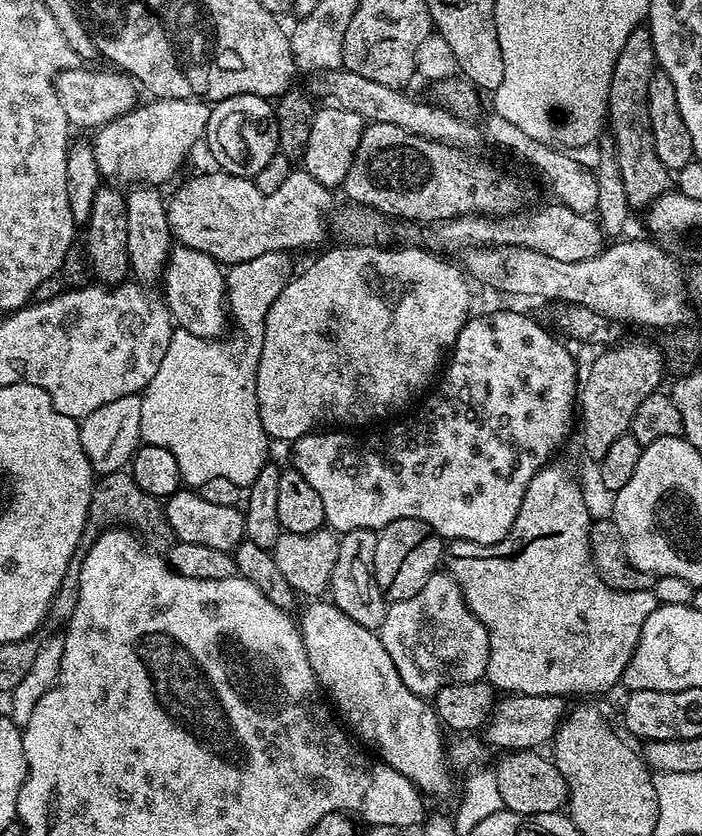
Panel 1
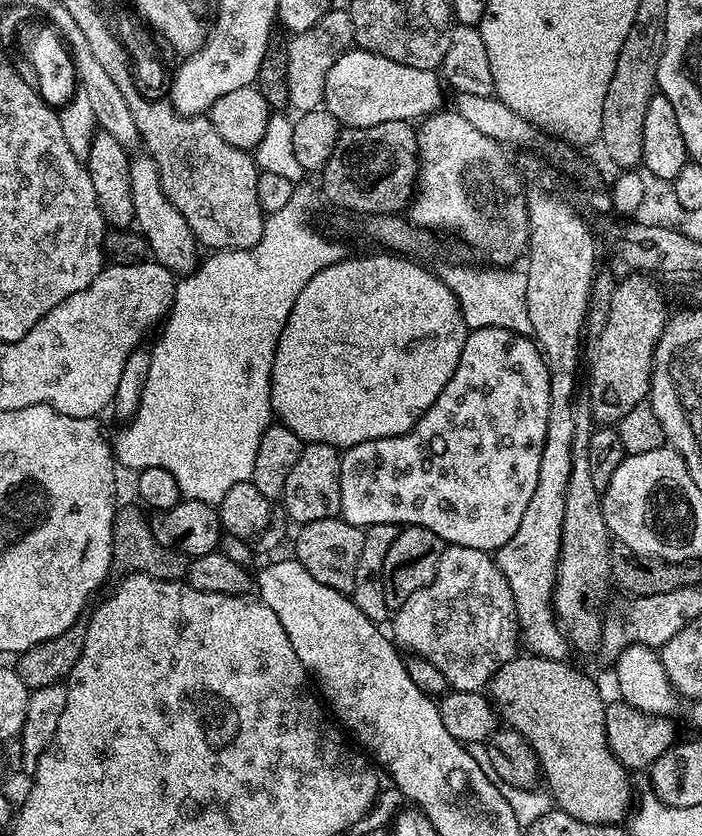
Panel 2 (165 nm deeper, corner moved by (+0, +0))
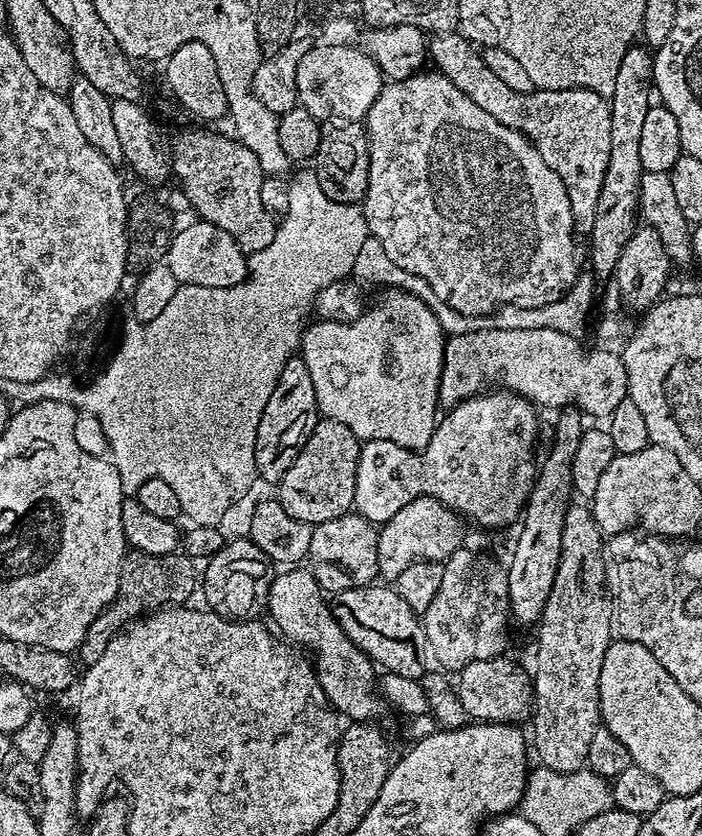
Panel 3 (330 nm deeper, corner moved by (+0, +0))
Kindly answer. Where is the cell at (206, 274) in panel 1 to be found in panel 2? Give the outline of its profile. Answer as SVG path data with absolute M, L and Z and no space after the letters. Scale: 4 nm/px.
M147 154L139 155L133 155L128 162L130 194L134 198L134 214L136 215L135 227L148 243L151 259L156 263L166 266L174 274L195 272L198 263L196 236L190 230L190 226L186 226L186 218L182 218L178 210L174 210L174 202L166 198L162 190L158 166L152 161L152 157Z

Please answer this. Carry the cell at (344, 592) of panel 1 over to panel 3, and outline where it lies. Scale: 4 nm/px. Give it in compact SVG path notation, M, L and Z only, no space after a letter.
M419 496L394 518L390 518L385 524L378 528L378 570L379 579L384 582L395 582L398 574L406 570L416 560L438 560L445 561L450 558L458 549L465 547L464 528L465 521L454 510L450 510L442 502L438 502L429 496Z

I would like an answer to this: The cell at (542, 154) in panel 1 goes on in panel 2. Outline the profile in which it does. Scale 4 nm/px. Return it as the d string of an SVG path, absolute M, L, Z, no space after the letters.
M353 47L339 56L326 76L323 107L332 113L339 125L369 128L381 122L414 122L443 109L442 80L432 69L419 70L372 51Z

